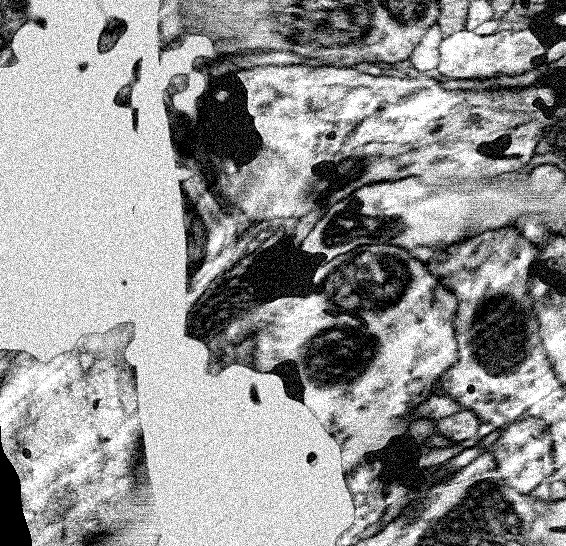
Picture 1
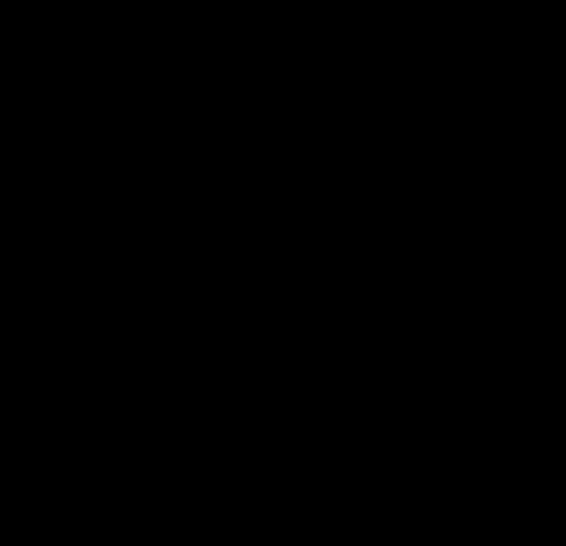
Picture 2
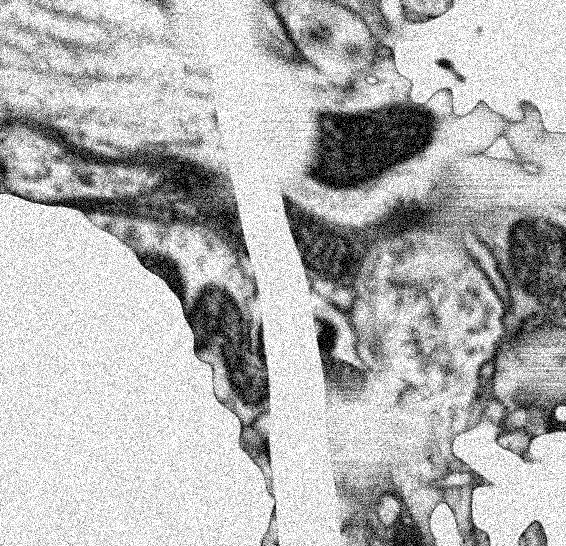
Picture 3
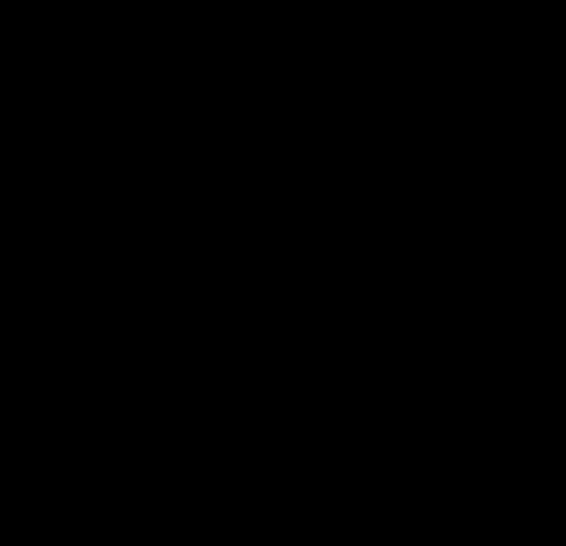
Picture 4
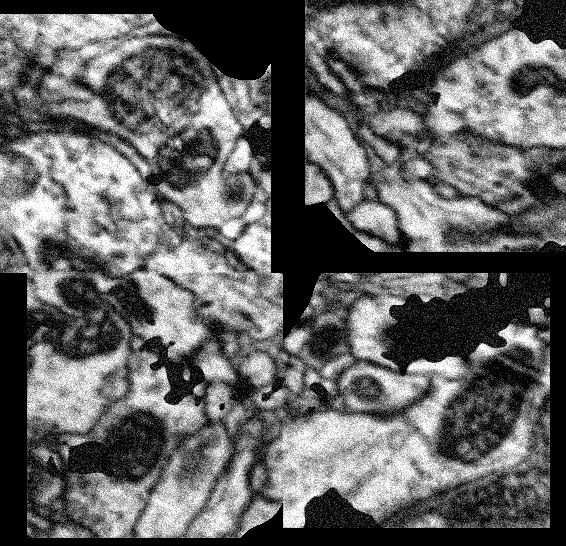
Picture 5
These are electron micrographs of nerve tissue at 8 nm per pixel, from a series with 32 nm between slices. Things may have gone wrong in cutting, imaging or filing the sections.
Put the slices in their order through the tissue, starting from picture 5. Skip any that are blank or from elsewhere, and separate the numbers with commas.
5, 1, 3

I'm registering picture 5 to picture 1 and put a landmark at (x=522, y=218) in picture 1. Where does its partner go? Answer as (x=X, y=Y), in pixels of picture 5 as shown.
(x=217, y=382)

